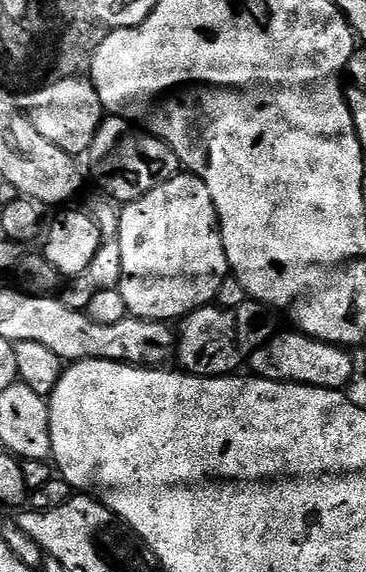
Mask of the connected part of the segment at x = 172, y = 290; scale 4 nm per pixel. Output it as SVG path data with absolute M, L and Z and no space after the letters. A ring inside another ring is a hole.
M179 172L178 176L152 187L148 195L129 202L120 215L116 239L124 258L120 288L127 314L131 317L145 321L177 322L192 311L211 304L217 298L220 283L230 273L212 195L208 195L206 184L192 173Z

